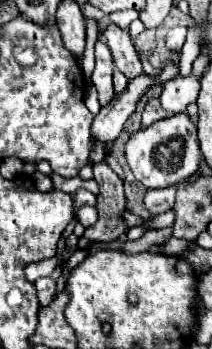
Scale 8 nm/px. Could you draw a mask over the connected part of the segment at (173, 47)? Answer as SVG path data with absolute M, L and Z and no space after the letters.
M172 27L172 29L168 31L168 35L166 35L166 47L168 47L170 51L180 53L184 41L186 41L186 27Z

